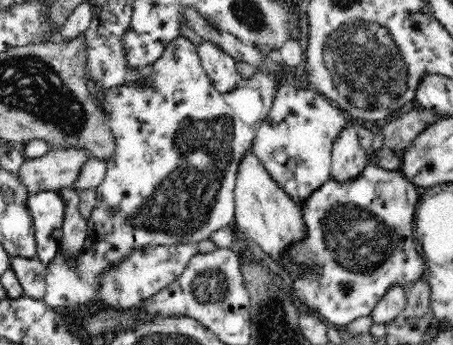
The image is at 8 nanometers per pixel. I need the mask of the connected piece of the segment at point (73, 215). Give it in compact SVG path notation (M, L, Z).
M62 187L57 193L65 204L65 213L60 239L60 253L71 261L75 259L87 239L88 222L80 215L80 195L72 187Z

